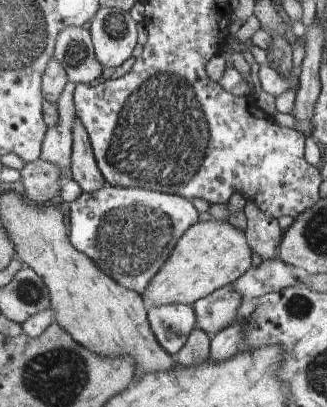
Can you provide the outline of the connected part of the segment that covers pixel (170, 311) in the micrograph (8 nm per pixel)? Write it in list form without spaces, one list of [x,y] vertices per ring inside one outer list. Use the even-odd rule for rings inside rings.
[[[190,304],[149,307],[147,317],[159,344],[173,357],[184,347],[196,318]]]

